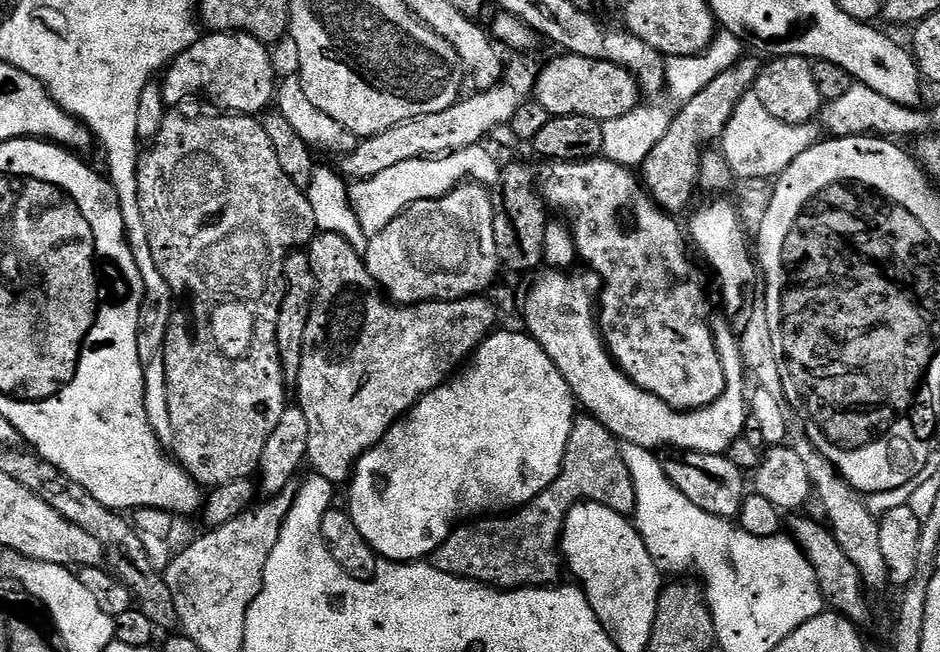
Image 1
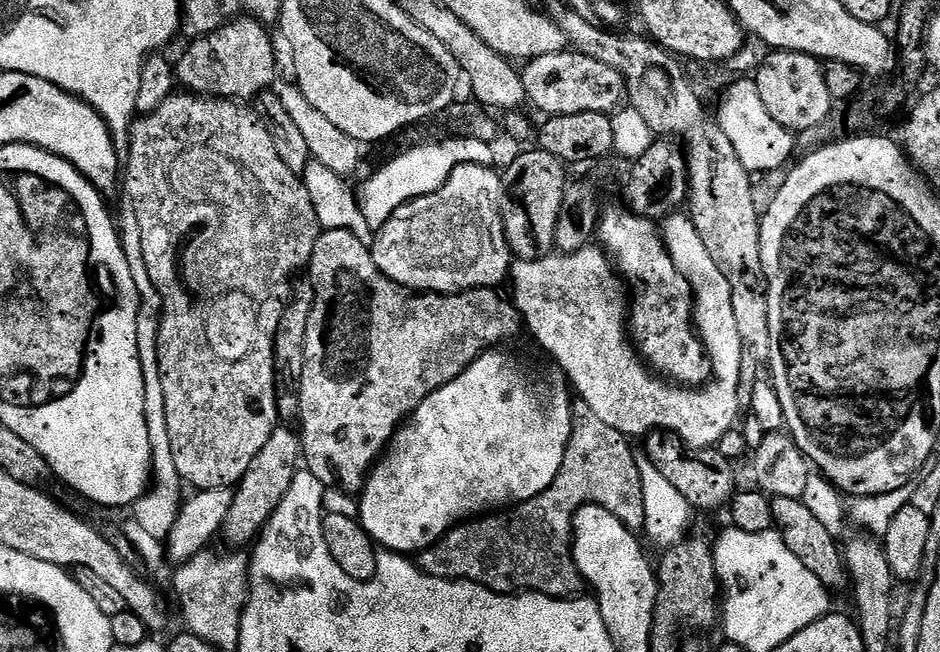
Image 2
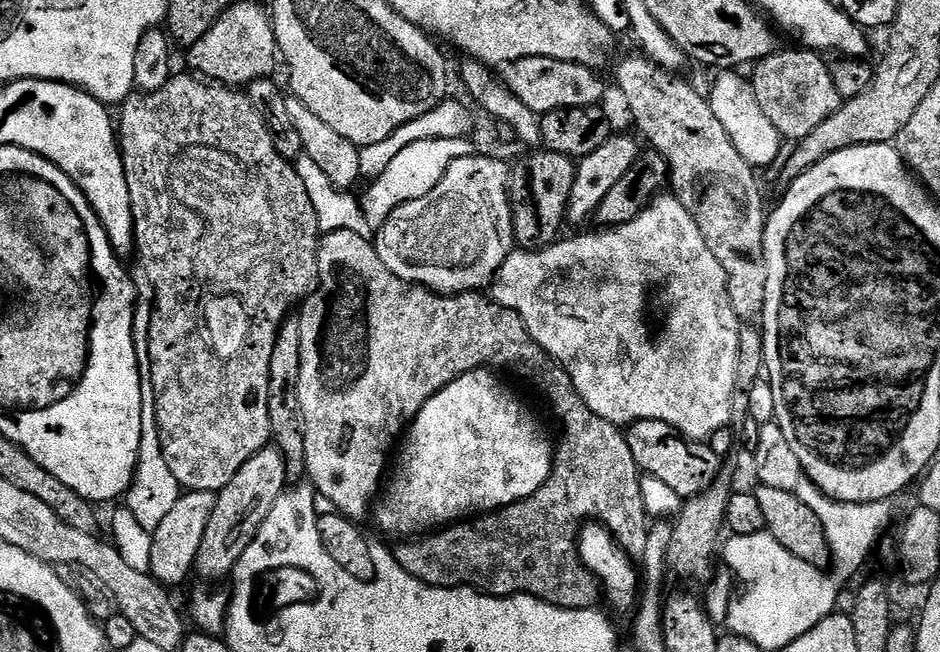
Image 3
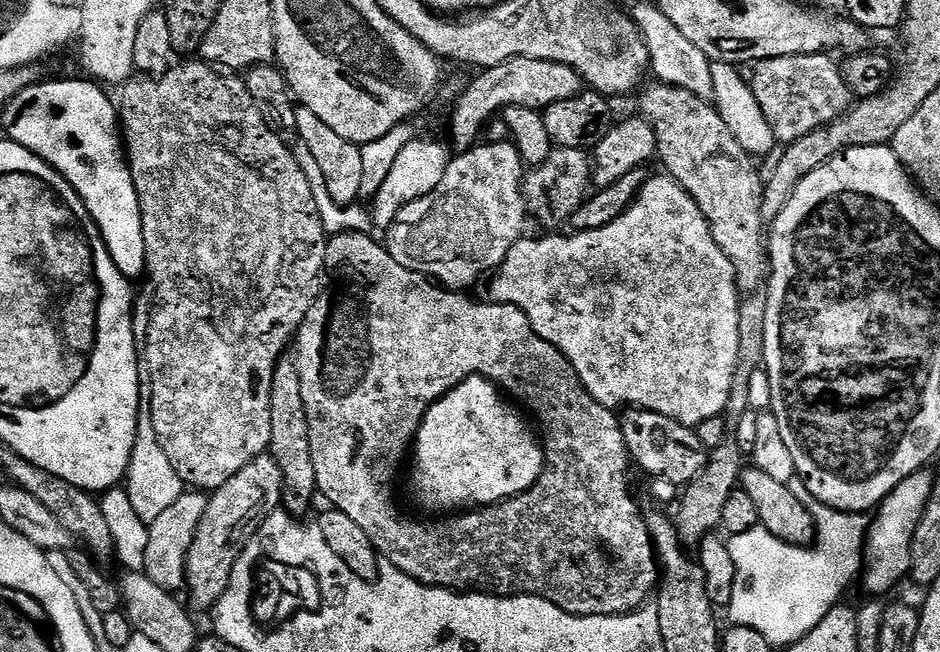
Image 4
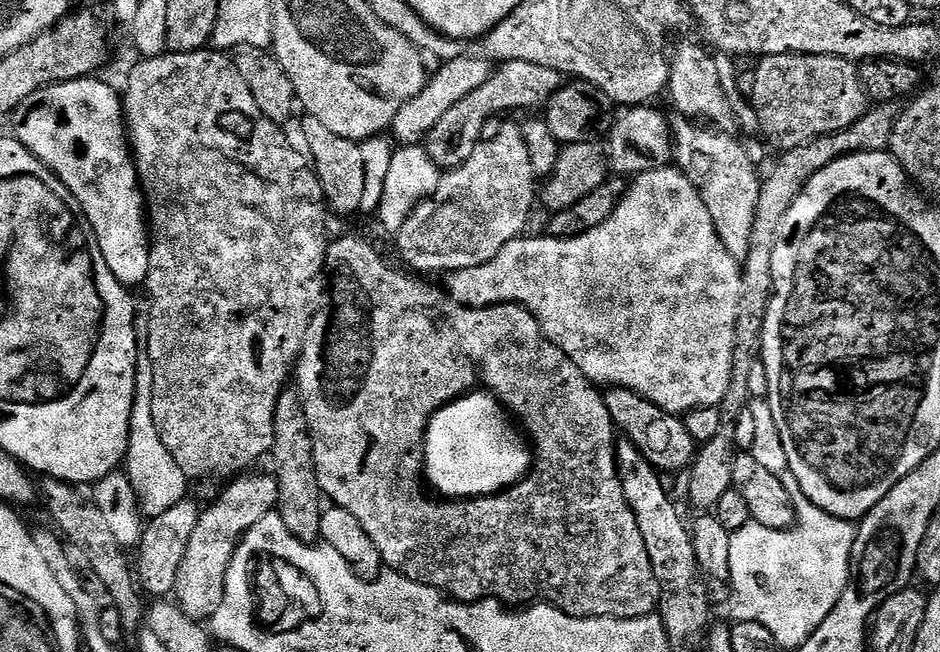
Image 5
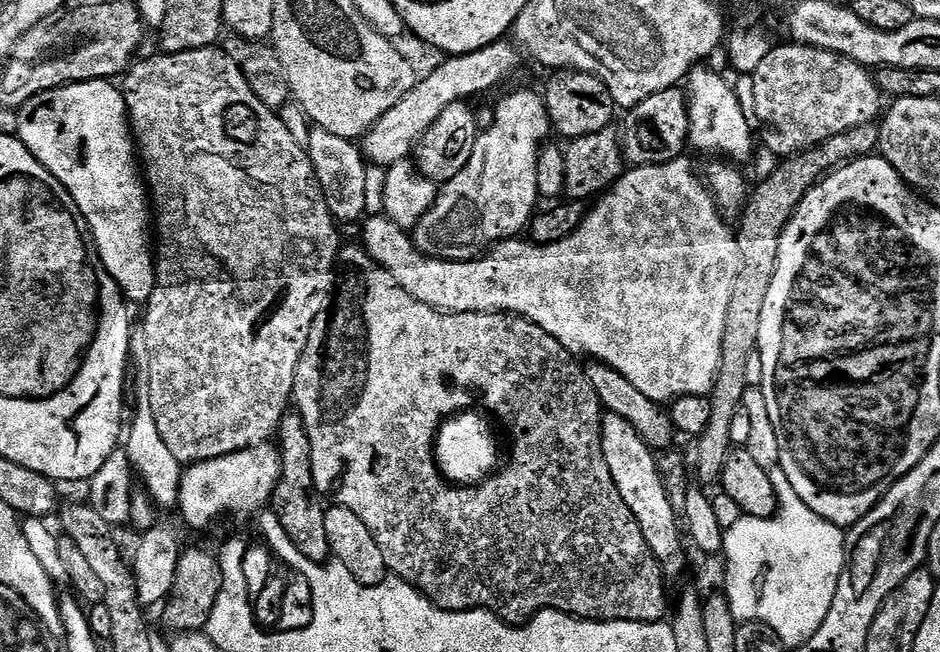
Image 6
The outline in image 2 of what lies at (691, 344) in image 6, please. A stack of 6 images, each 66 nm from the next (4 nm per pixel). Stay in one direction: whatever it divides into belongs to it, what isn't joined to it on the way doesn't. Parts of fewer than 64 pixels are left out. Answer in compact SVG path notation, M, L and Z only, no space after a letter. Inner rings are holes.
M669 214L663 217L662 239L668 247L674 266L678 266L678 270L690 282L694 297L692 315L696 333L700 335L704 352L712 364L708 383L699 388L673 386L657 376L637 356L626 327L626 285L608 259L607 252L599 246L589 246L577 252L549 254L537 260L516 260L510 269L510 296L520 311L520 319L527 331L529 328L533 338L556 359L557 366L568 375L567 383L574 392L576 387L579 399L591 412L598 414L598 418L602 418L606 426L614 426L614 430L629 438L644 438L649 432L673 432L688 448L711 448L719 442L722 434L737 427L736 415L741 415L742 412L738 406L738 378L746 349L734 318L730 282L726 274L722 274L718 262L710 258L710 250L706 250L706 242L702 242L692 217L687 214Z

